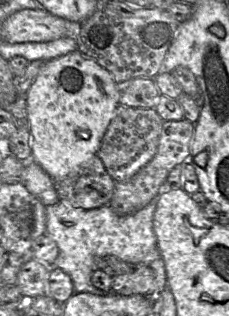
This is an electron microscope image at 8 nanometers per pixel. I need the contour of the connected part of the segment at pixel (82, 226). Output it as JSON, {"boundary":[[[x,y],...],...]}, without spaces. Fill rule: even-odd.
{"boundary":[[[158,197],[146,207],[130,215],[118,215],[109,205],[85,210],[73,208],[59,201],[46,207],[46,233],[58,245],[59,253],[54,266],[66,272],[75,293],[104,295],[91,283],[96,256],[111,255],[131,265],[149,265],[161,257],[153,229],[153,218]]]}

